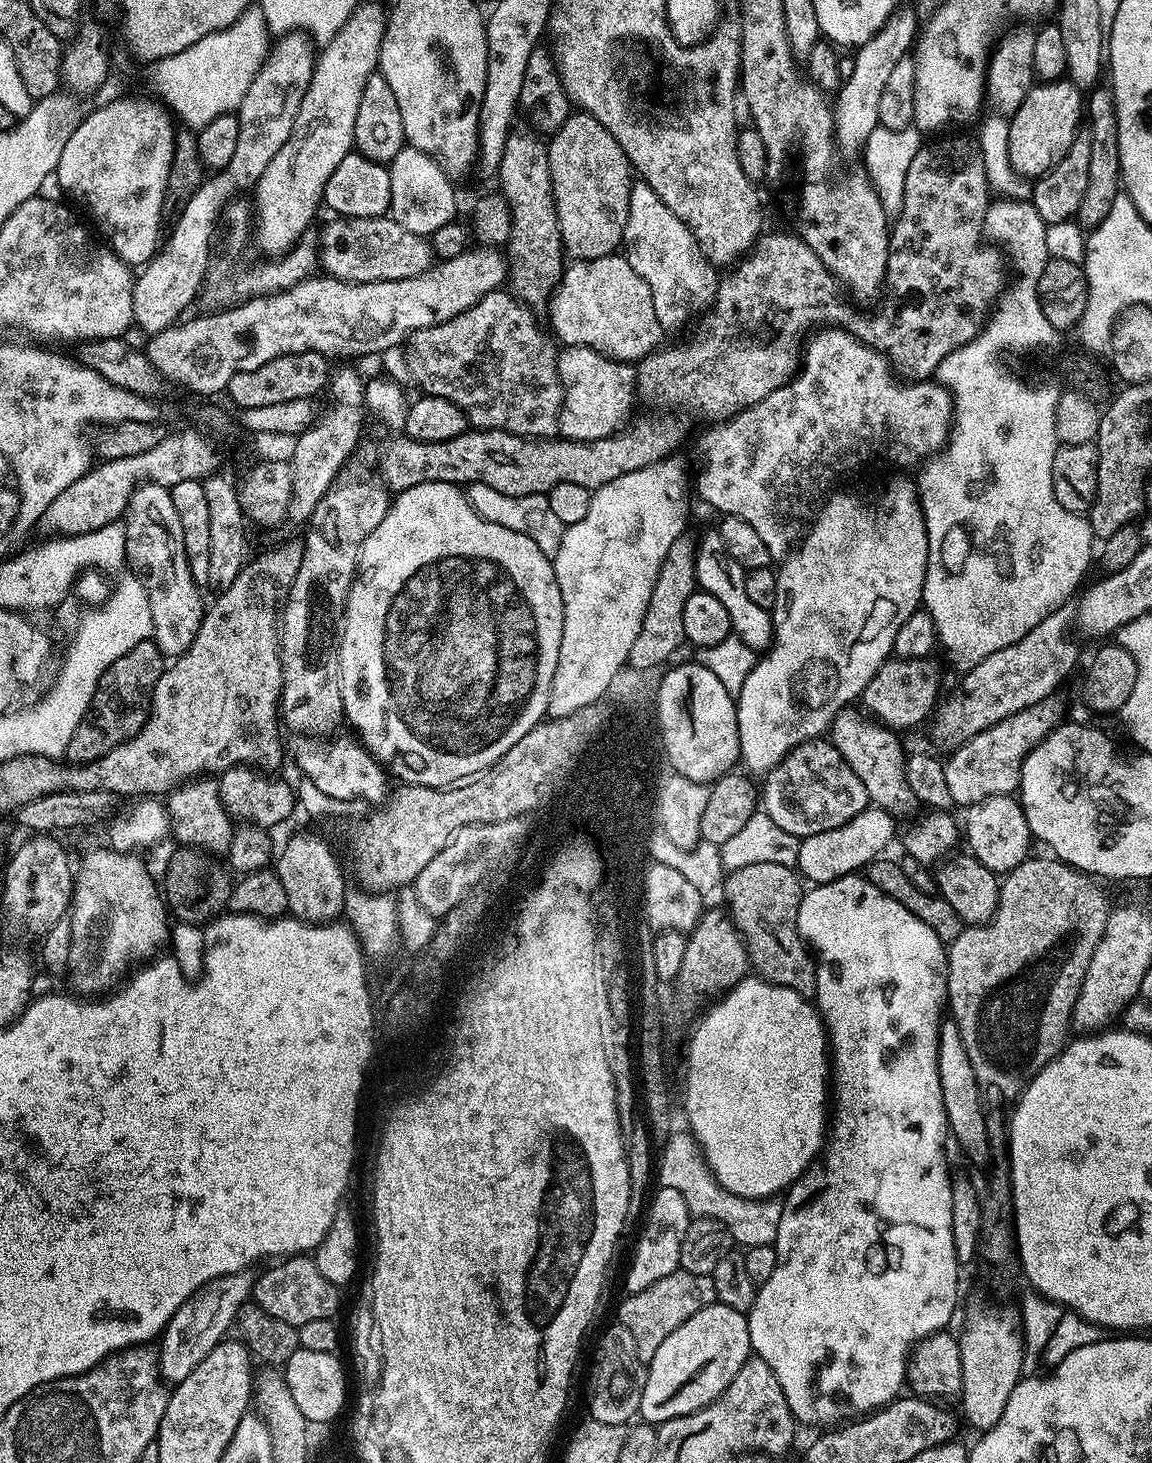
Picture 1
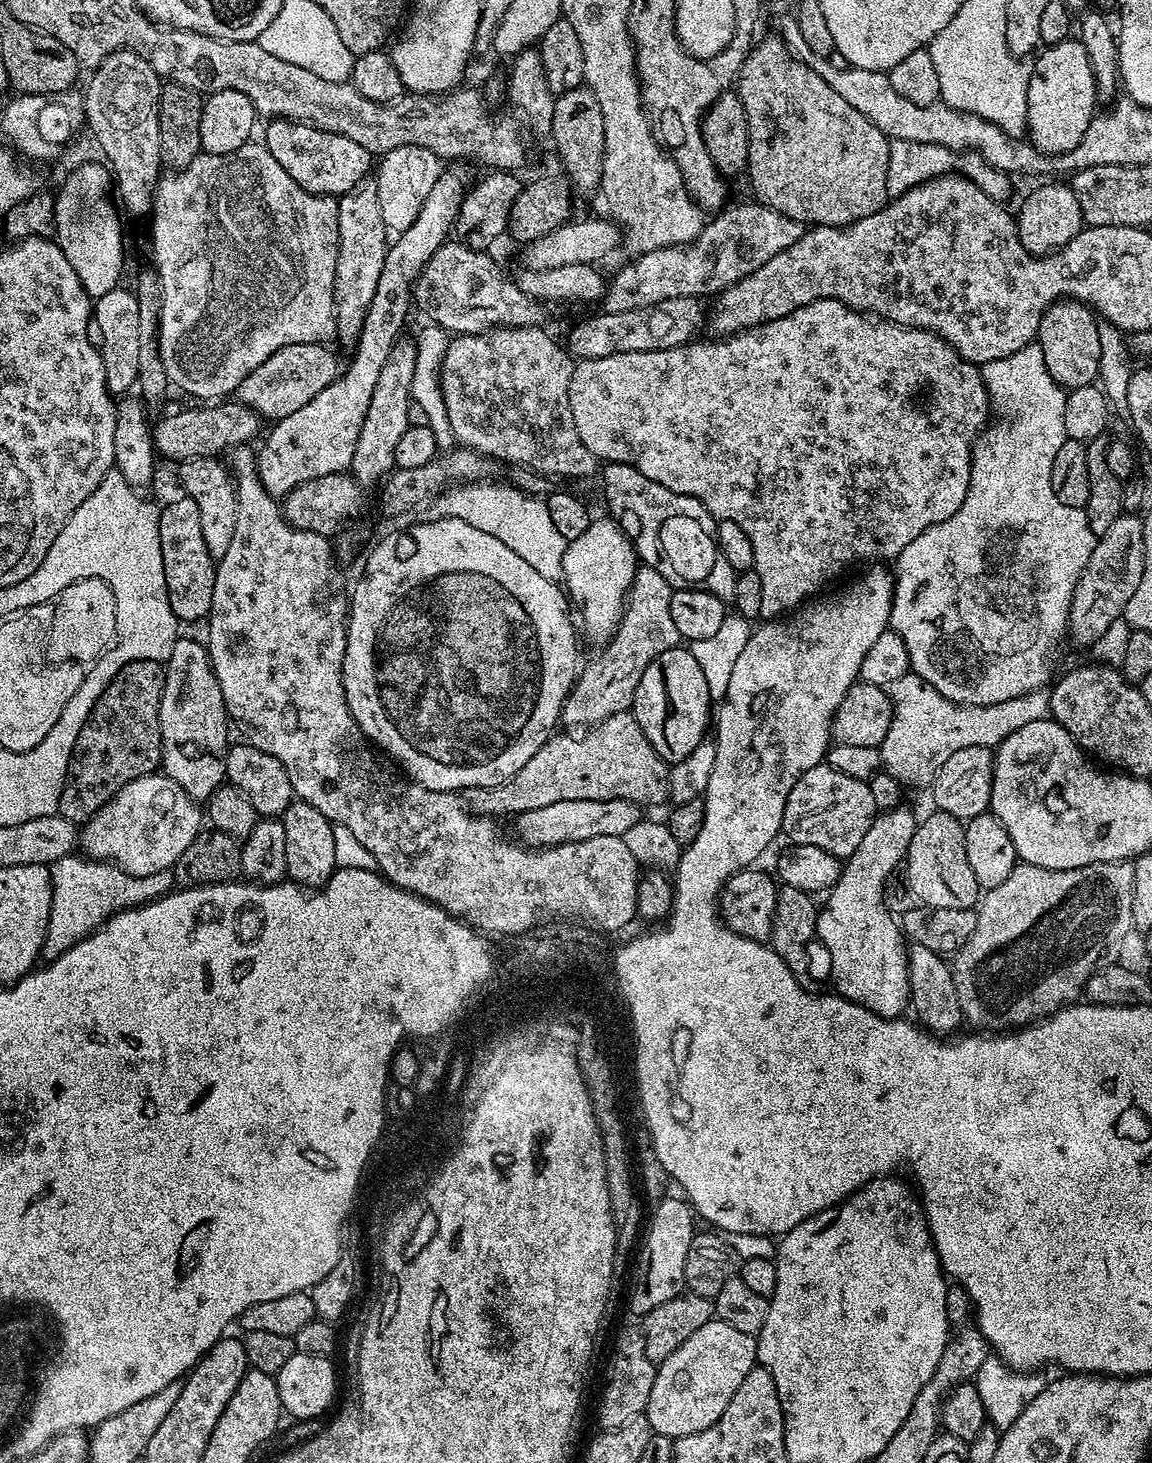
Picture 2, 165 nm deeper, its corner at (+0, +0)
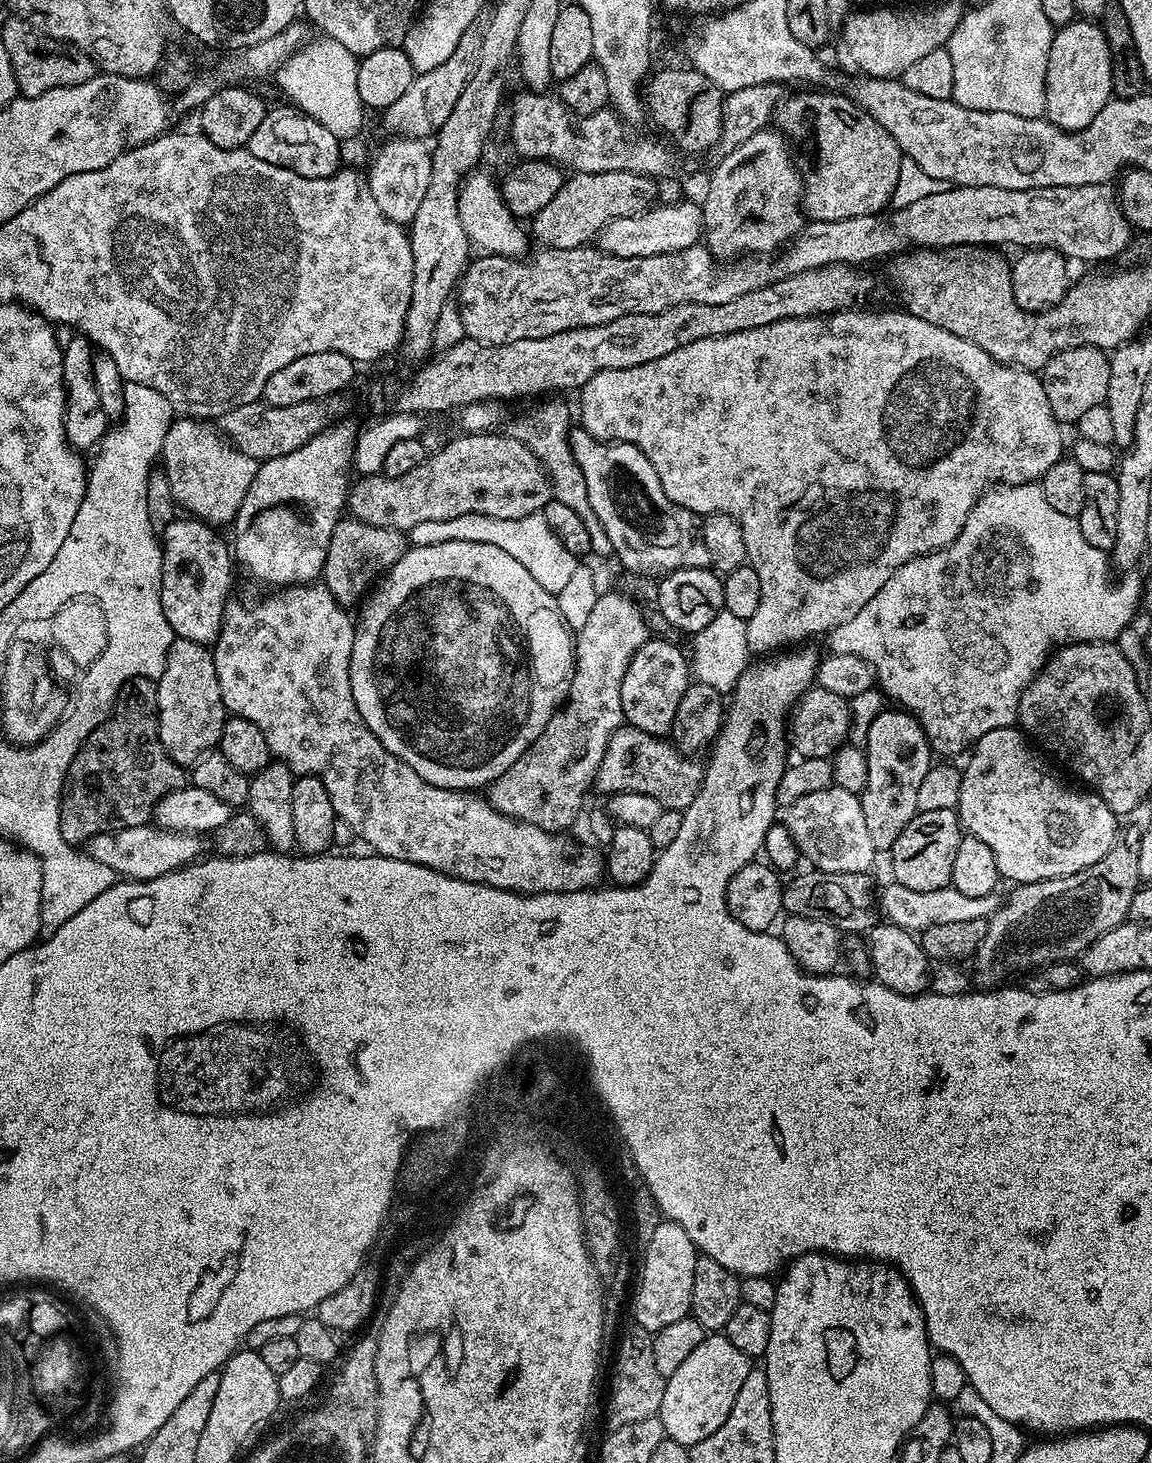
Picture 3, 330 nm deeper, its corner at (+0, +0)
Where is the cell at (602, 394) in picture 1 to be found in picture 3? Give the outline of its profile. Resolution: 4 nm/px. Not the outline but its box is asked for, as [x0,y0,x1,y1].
[578,310,1066,654]

